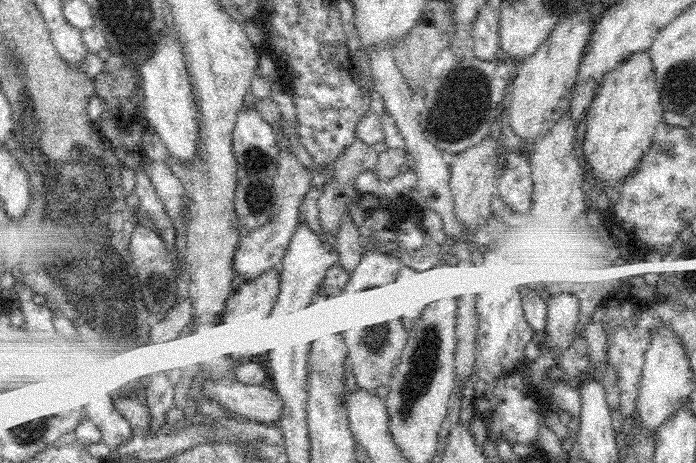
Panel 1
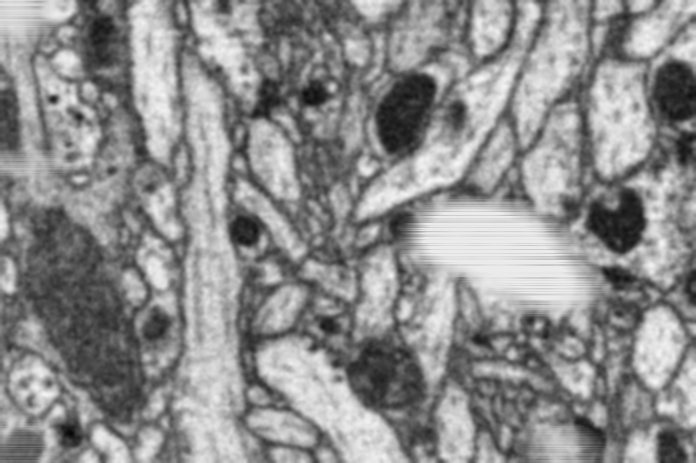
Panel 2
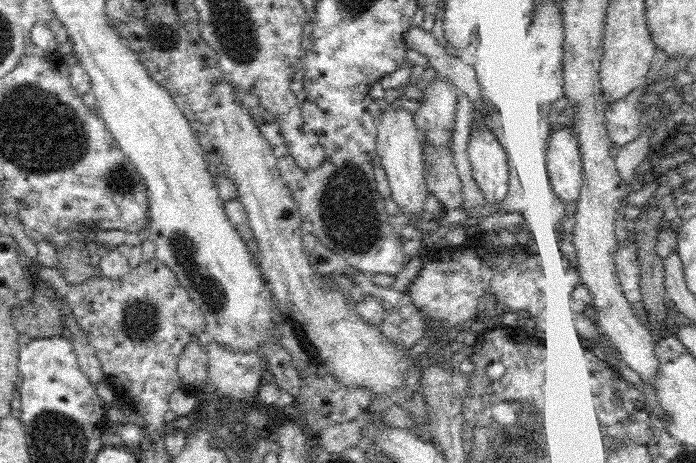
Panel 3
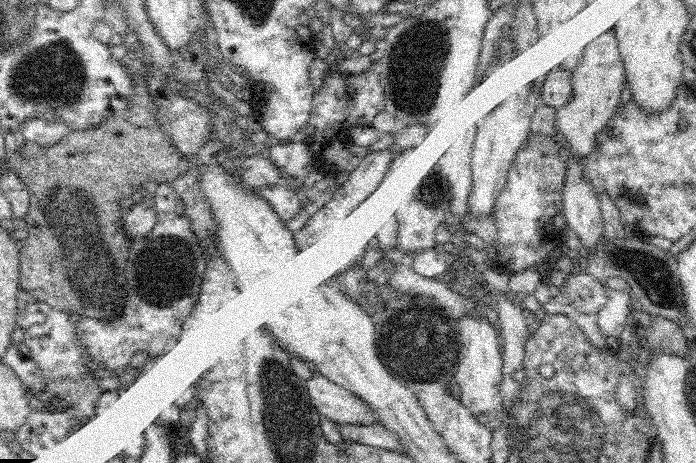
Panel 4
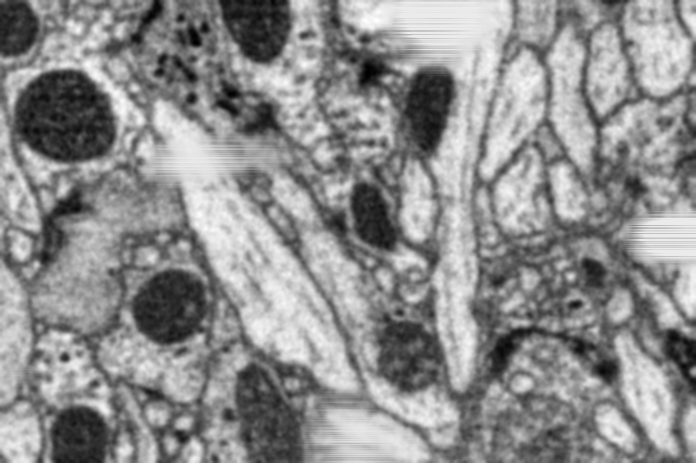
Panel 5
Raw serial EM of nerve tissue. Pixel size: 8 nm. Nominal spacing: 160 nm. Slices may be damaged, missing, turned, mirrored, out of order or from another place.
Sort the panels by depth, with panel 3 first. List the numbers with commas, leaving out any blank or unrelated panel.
3, 5, 4, 2, 1

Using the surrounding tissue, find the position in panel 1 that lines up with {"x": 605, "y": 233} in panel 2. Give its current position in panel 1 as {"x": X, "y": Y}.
{"x": 613, "y": 203}

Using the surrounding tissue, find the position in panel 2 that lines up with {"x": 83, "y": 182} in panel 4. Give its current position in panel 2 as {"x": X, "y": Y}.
{"x": 79, "y": 242}

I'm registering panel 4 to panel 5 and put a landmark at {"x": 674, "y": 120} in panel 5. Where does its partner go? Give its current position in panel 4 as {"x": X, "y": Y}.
{"x": 678, "y": 90}

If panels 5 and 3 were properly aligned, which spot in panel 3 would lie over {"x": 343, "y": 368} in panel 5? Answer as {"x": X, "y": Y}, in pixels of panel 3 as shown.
{"x": 314, "y": 376}

